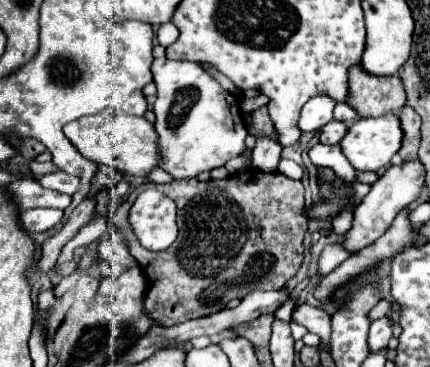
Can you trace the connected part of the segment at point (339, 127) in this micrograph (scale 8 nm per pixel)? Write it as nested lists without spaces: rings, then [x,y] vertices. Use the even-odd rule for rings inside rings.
[[[331,120],[329,124],[325,124],[325,126],[321,128],[319,142],[323,142],[323,144],[339,144],[341,138],[347,134],[347,130],[349,130],[349,124],[347,124],[347,122]]]

